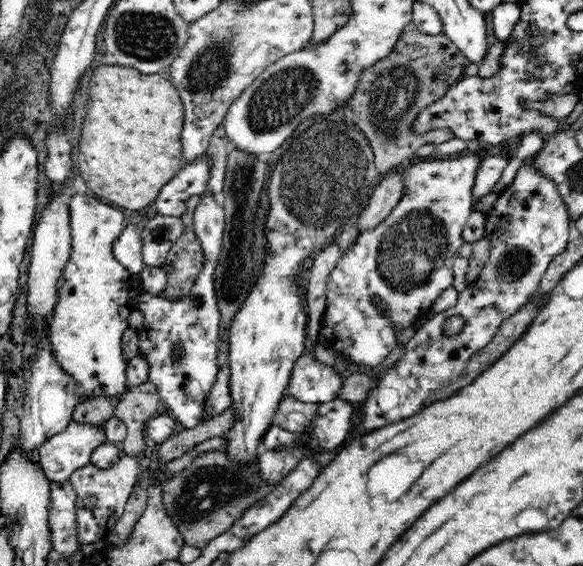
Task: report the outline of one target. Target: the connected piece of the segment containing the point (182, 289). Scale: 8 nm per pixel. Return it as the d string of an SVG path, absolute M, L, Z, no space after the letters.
M194 195L187 201L187 210L181 215L183 233L172 243L161 268L166 273L166 289L161 297L179 300L189 295L203 269L203 248L194 230L193 215L201 197Z

